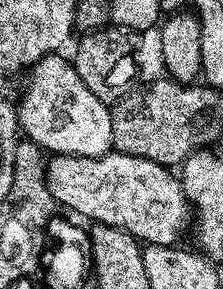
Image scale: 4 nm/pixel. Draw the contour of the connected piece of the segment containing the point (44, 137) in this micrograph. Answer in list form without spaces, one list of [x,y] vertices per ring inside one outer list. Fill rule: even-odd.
[[[55,52],[45,57],[47,66],[41,72],[31,72],[27,81],[31,90],[23,90],[27,100],[19,100],[23,107],[23,120],[19,123],[23,132],[35,132],[36,146],[50,155],[66,154],[67,156],[83,156],[84,158],[102,158],[114,149],[112,138],[112,116],[110,107],[99,100],[75,76],[75,72],[63,72],[59,60],[55,60]],[[89,138],[105,138],[105,146],[89,146]]]

